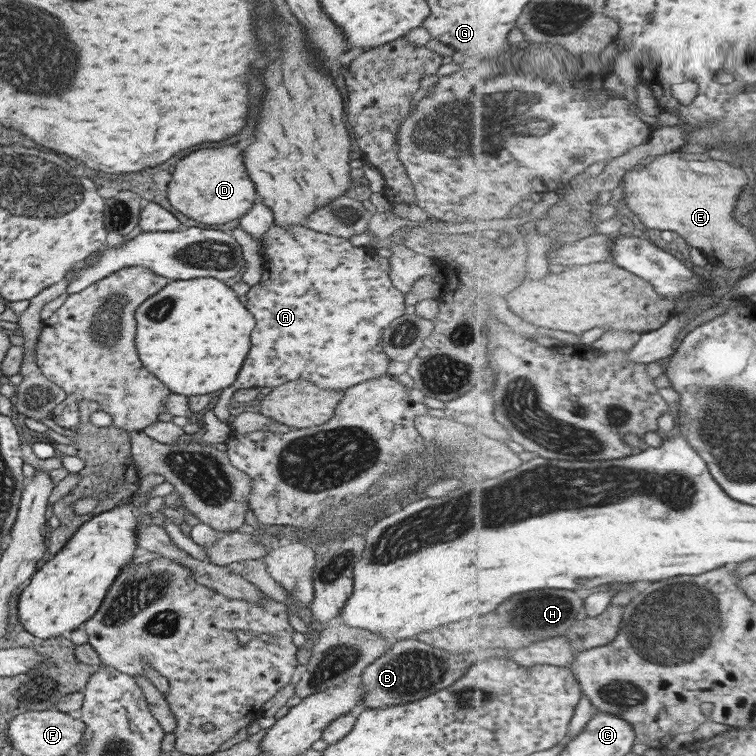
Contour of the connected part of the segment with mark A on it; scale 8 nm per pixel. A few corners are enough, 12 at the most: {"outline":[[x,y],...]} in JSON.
{"outline":[[271,224],[235,390],[386,374],[389,261]]}

